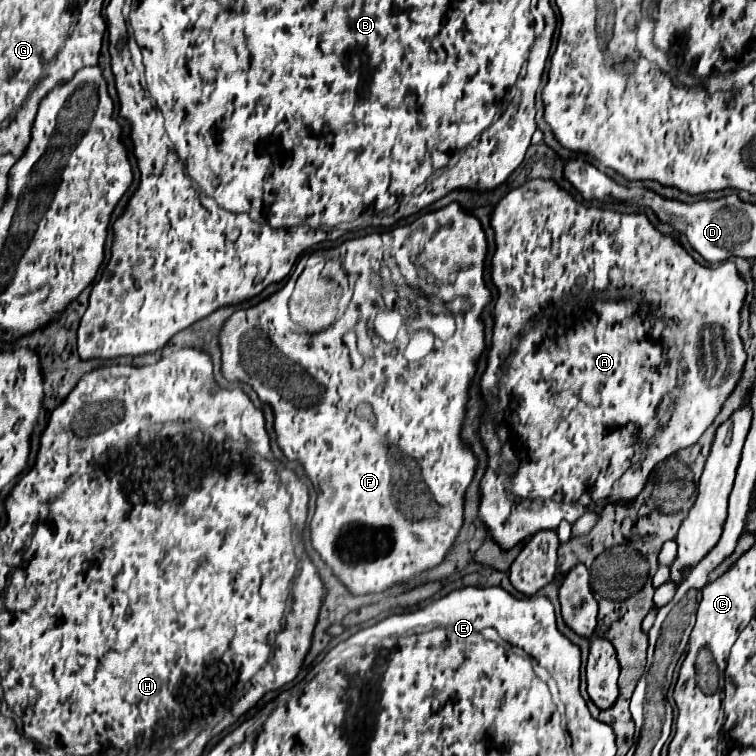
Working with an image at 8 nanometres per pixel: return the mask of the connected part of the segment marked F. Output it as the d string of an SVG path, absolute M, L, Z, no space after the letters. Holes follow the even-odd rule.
M452 204L425 213L410 225L396 226L390 229L389 233L372 233L360 237L366 240L370 238L372 252L360 252L358 258L354 258L356 254L352 252L352 244L358 244L358 238L347 240L340 246L340 260L346 260L348 256L348 260L358 260L358 266L372 268L372 272L368 274L368 282L374 290L374 305L384 301L382 293L371 283L371 274L379 271L381 264L391 257L396 258L396 265L406 283L420 291L423 290L426 296L434 296L442 301L454 300L456 296L466 298L462 308L454 314L454 336L446 340L444 346L436 346L430 356L418 362L418 366L406 362L406 358L402 356L400 360L386 354L380 356L380 350L372 344L370 336L366 334L366 329L373 328L373 319L377 314L373 306L370 310L372 314L368 314L368 318L354 318L360 322L350 324L346 318L340 318L328 330L322 330L318 334L302 330L302 326L292 322L288 314L288 300L294 290L294 278L290 278L282 290L262 300L260 304L248 310L234 312L220 332L224 376L228 380L240 380L244 384L250 384L260 396L260 400L272 406L276 416L274 426L278 434L278 444L284 456L288 460L298 460L304 466L308 478L312 480L318 492L316 512L310 522L312 546L342 580L342 584L346 584L346 588L350 588L350 592L354 592L356 596L382 592L392 584L406 582L410 580L410 576L434 568L434 564L442 562L442 556L446 556L450 544L454 542L454 536L462 528L462 496L468 484L472 482L476 458L470 452L470 448L460 446L460 426L464 420L464 406L468 402L468 386L476 372L476 358L484 350L484 344L476 344L476 328L484 334L480 314L482 308L490 302L490 290L484 284L484 230L478 218L466 214L464 210L460 214L456 208L458 206ZM415 239L424 239L422 248L416 245ZM420 266L426 270L426 274L430 274L436 280L438 286L425 282L427 280L422 278L424 275L421 275ZM450 274L462 274L462 282L448 282ZM348 330L360 334L358 350L364 356L370 356L370 360L374 360L374 366L380 368L376 370L378 374L374 382L370 382L370 372L366 372L366 364L362 364L362 368L352 368L348 350L342 342L342 336ZM362 408L370 408L372 414L362 412Z

